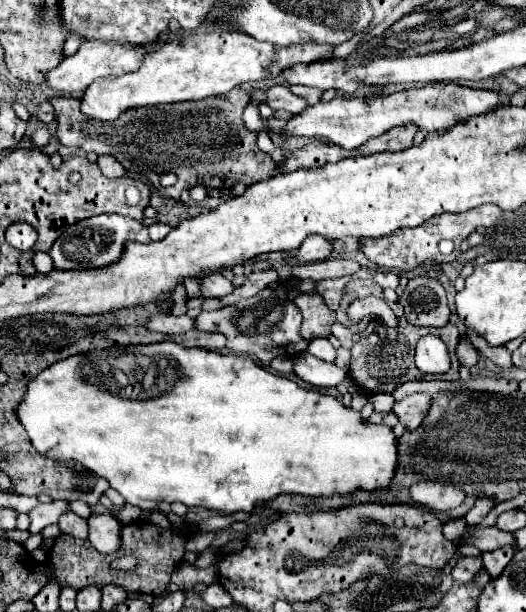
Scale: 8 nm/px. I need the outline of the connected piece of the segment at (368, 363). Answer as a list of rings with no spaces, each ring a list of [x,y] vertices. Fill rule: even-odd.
[[[394,303],[394,313],[398,317],[398,327],[396,329],[386,329],[386,337],[378,337],[376,333],[374,335],[368,335],[366,339],[362,339],[360,343],[354,343],[352,347],[352,365],[350,365],[350,379],[364,391],[368,393],[392,393],[396,387],[400,387],[402,383],[408,383],[408,381],[430,381],[430,379],[444,379],[444,381],[456,381],[458,379],[458,369],[460,369],[460,361],[454,353],[456,349],[456,343],[460,339],[460,333],[456,329],[456,325],[448,323],[440,329],[436,327],[416,327],[416,325],[410,325],[402,313],[402,307],[398,303]],[[422,335],[436,335],[440,337],[446,347],[448,347],[448,353],[450,353],[450,371],[448,373],[442,373],[442,375],[430,375],[430,373],[422,373],[416,363],[414,363],[414,349],[416,349],[416,343]]]

